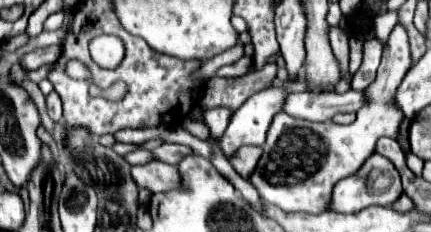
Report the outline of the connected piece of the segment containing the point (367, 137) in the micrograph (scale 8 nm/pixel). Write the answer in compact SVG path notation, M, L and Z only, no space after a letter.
M396 25L390 33L388 45L384 47L376 81L366 89L368 103L358 111L354 123L312 123L280 111L270 125L270 145L264 147L262 157L248 179L258 189L262 201L280 207L282 211L322 213L328 207L328 197L336 181L354 175L362 167L362 163L374 153L378 137L398 137L398 125L404 115L392 103L392 99L410 65L408 35L404 27Z

